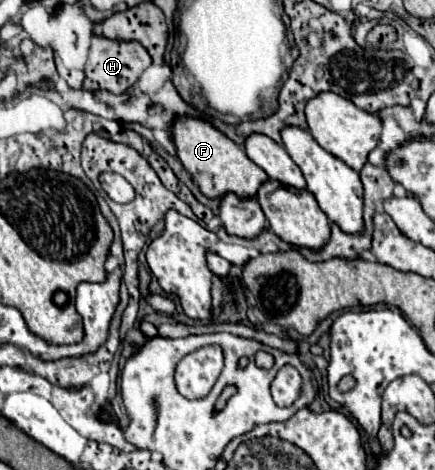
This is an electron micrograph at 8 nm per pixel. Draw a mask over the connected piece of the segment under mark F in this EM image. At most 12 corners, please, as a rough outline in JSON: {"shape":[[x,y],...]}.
{"shape":[[206,119],[170,127],[206,197],[254,197],[268,175]]}

